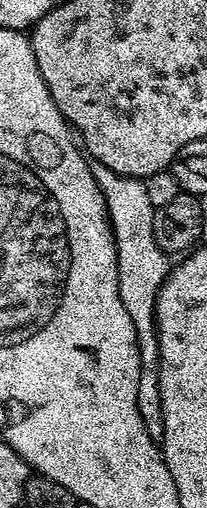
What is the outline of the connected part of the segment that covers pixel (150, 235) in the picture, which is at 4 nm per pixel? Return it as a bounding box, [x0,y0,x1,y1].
[92,162,170,440]

